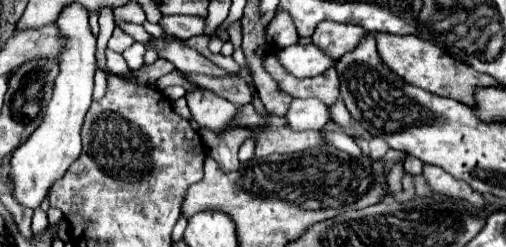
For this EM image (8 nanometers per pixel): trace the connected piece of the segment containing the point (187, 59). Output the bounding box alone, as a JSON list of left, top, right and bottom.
[148,38,230,78]

